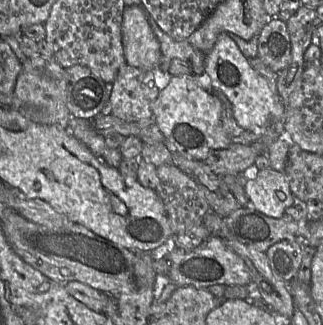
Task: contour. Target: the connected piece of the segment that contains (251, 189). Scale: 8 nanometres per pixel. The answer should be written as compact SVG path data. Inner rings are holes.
M271 167L245 180L244 188L250 205L269 217L281 218L293 203L293 194L283 172Z

